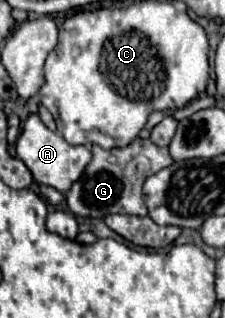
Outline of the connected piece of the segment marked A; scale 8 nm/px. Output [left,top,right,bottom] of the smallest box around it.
[16,114,92,194]

